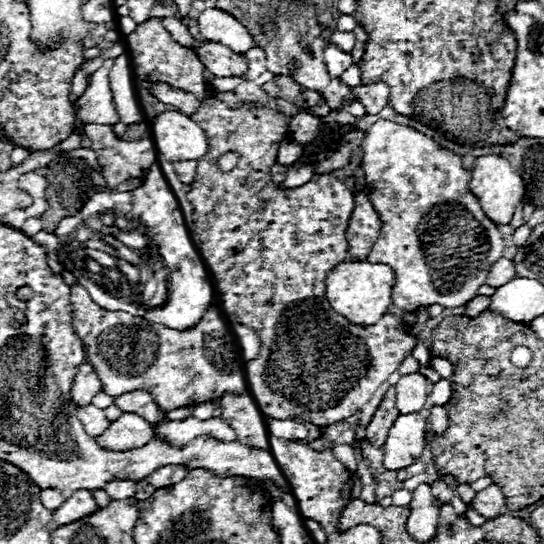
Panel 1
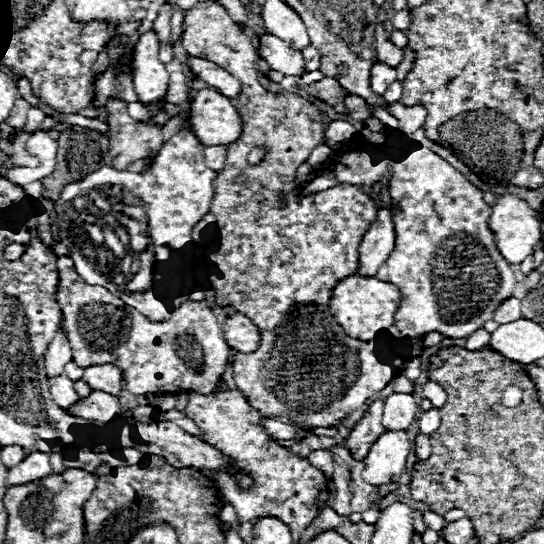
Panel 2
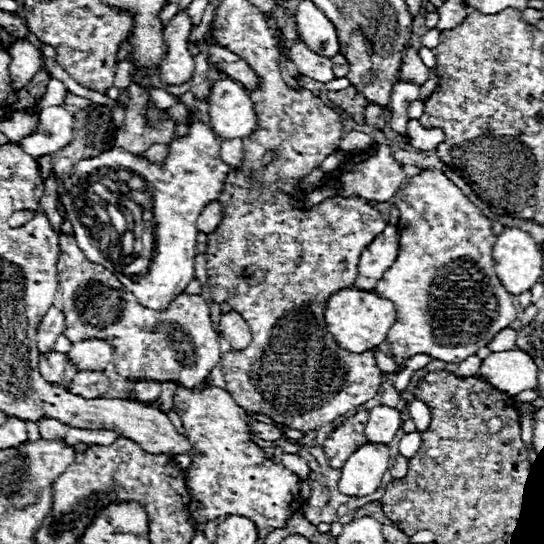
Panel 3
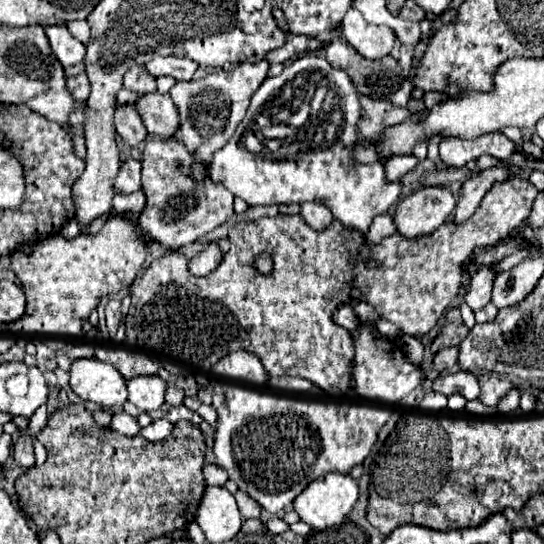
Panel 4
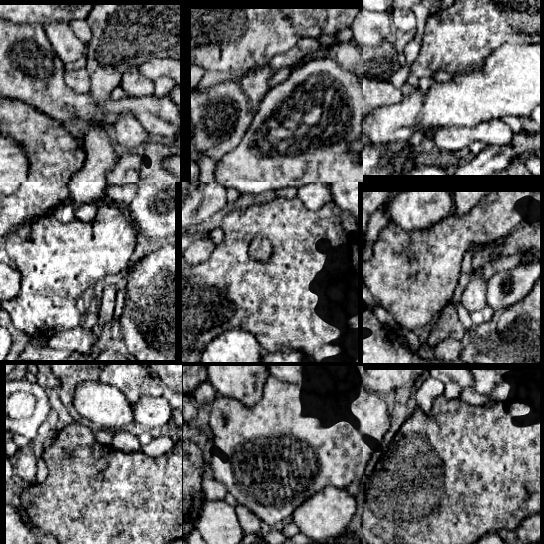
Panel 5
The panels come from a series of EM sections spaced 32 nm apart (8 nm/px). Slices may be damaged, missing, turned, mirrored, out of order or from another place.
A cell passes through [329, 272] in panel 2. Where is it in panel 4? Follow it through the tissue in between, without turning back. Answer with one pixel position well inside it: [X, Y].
[177, 327]

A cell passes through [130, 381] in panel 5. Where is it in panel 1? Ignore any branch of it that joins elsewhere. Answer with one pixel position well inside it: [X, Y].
[380, 422]

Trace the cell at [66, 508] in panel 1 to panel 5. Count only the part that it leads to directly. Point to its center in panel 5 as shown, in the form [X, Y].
[66, 44]

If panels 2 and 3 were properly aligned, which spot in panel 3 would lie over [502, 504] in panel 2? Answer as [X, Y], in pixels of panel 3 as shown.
[472, 531]

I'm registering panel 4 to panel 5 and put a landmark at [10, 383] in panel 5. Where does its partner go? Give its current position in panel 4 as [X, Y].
[7, 363]

